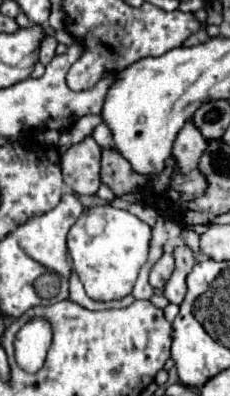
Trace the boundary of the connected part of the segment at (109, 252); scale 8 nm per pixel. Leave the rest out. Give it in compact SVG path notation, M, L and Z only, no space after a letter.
M103 205L83 213L67 235L67 247L87 295L95 301L115 301L129 295L139 269L147 263L149 239L151 227L129 211Z

